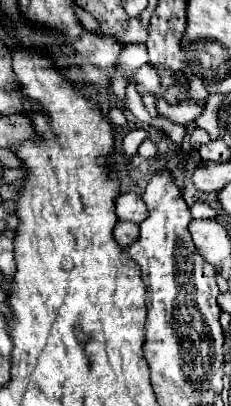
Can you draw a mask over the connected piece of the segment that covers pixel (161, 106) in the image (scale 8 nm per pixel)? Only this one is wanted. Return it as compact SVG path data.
M163 98L156 99L156 111L160 117L172 121L172 123L190 123L190 119L196 119L202 114L202 109L206 101L183 101L179 104L171 105Z

